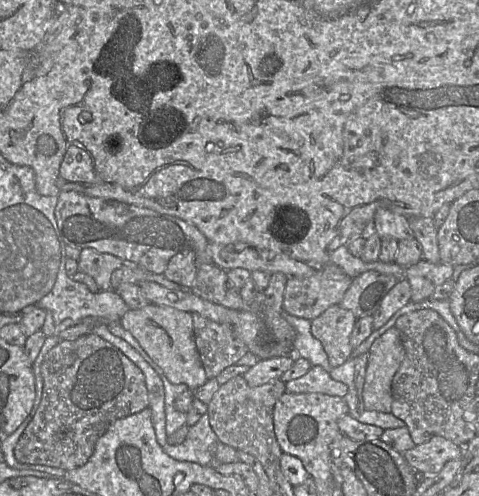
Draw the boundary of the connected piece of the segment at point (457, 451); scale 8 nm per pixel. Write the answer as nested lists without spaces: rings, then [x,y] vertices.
[[[433,436],[429,441],[407,450],[403,456],[419,473],[435,475],[448,461],[461,459],[463,447],[444,437]]]

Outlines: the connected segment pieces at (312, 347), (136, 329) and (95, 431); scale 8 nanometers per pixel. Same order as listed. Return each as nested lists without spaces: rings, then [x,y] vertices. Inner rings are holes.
[[[283,312],[287,322],[295,329],[296,335],[293,340],[295,355],[307,359],[311,366],[321,366],[330,373],[331,366],[328,356],[321,344],[311,333],[311,321],[299,318]]]
[[[149,303],[141,309],[128,310],[119,323],[134,336],[171,383],[185,384],[196,390],[208,380],[197,351],[191,313]]]
[[[93,333],[74,340],[62,340],[54,346],[44,357],[41,373],[44,385],[39,408],[14,448],[15,458],[23,464],[45,465],[65,471],[81,467],[93,454],[97,440],[116,420],[149,406],[143,372],[117,347]]]

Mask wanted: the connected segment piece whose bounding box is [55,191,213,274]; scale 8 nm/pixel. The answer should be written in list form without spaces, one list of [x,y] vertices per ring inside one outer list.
[[[65,191],[57,196],[55,219],[66,246],[92,248],[134,262],[155,274],[164,274],[169,260],[180,252],[193,251],[196,268],[213,263],[208,240],[196,226],[149,208]]]

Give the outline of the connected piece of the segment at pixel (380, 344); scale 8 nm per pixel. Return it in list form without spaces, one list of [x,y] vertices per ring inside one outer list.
[[[395,326],[379,336],[368,351],[364,407],[370,411],[391,413],[392,381],[405,356],[405,350]]]

